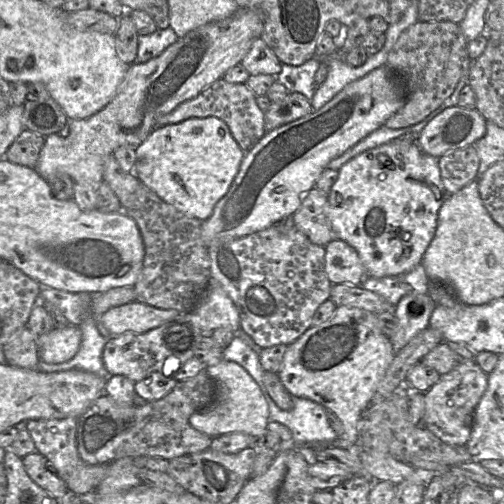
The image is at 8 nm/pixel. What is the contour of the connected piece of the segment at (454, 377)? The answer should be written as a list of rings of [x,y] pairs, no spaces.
[[[474,361],[458,363],[424,392],[425,428],[449,445],[466,445],[474,423],[475,409],[487,388],[488,374]]]

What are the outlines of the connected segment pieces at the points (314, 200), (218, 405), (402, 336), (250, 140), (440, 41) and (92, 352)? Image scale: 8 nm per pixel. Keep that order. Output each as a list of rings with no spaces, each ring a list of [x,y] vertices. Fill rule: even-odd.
[[[313,187],[300,207],[293,213],[294,227],[314,244],[326,246],[338,238],[332,231],[327,217],[327,194]]]
[[[224,359],[206,366],[204,370],[214,382],[214,399],[208,407],[193,413],[189,424],[210,437],[235,432],[247,434],[253,439],[261,437],[267,431],[270,420],[268,404],[256,381],[242,366]]]
[[[428,293],[405,295],[400,299],[394,312],[398,319],[397,331],[390,338],[395,353],[429,327],[430,317],[436,306]]]
[[[223,78],[216,80],[196,97],[178,105],[173,111],[158,118],[155,128],[176,124],[189,118],[214,116],[223,120],[229,127],[235,141],[244,151],[249,151],[266,133],[265,113],[256,103],[256,95],[246,83],[229,83]]]
[[[418,21],[403,31],[390,50],[386,66],[400,79],[405,90],[403,107],[386,120],[384,126],[401,129],[413,126],[439,108],[451,96],[472,60],[467,53],[459,23]]]
[[[91,316],[86,317],[78,327],[82,334],[82,341],[76,355],[65,362],[65,369],[48,371],[47,373],[81,370],[108,378],[102,361],[103,349],[108,339],[100,334],[97,322]]]

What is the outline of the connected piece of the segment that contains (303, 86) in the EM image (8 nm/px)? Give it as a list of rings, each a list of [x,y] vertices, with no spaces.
[[[314,56],[300,66],[282,64],[276,80],[283,84],[289,93],[302,93],[310,102],[315,94],[315,74],[319,68],[319,57]]]

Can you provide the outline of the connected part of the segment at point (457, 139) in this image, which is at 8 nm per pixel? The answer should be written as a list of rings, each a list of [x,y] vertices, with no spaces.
[[[450,107],[420,131],[417,144],[426,154],[439,158],[473,145],[485,135],[486,122],[476,109]]]

